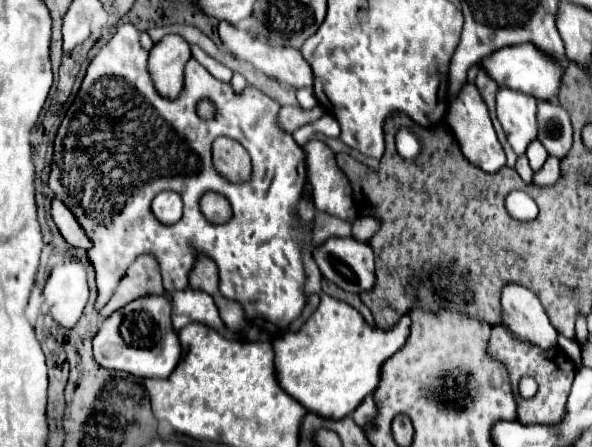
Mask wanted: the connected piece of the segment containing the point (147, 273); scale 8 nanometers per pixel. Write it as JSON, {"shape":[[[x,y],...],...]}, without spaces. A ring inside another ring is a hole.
{"shape":[[[141,255],[125,273],[121,279],[115,295],[111,301],[99,311],[103,319],[125,307],[127,303],[147,297],[147,295],[163,295],[163,285],[161,285],[161,273],[157,267],[157,261],[151,255]]]}

